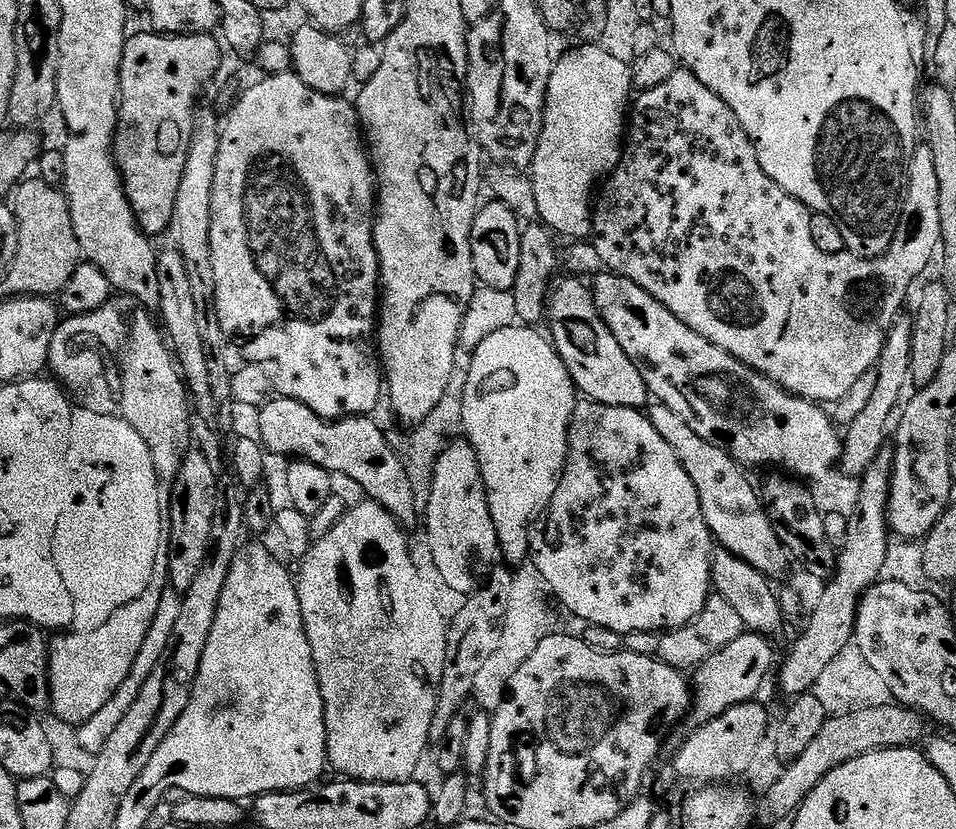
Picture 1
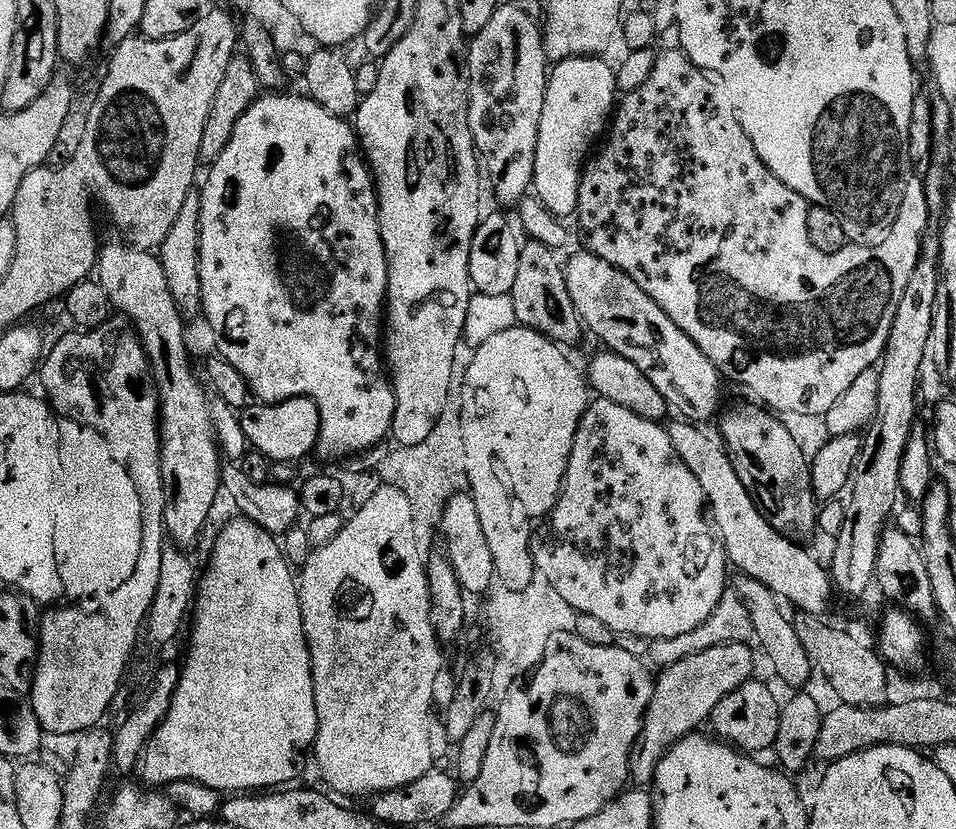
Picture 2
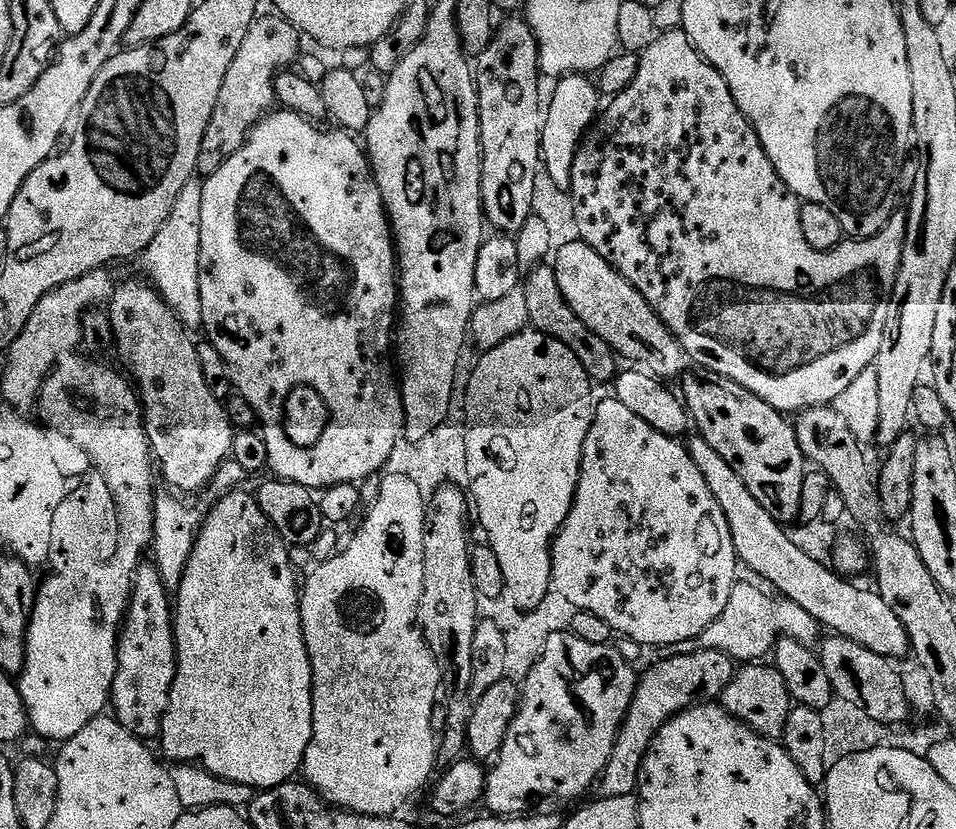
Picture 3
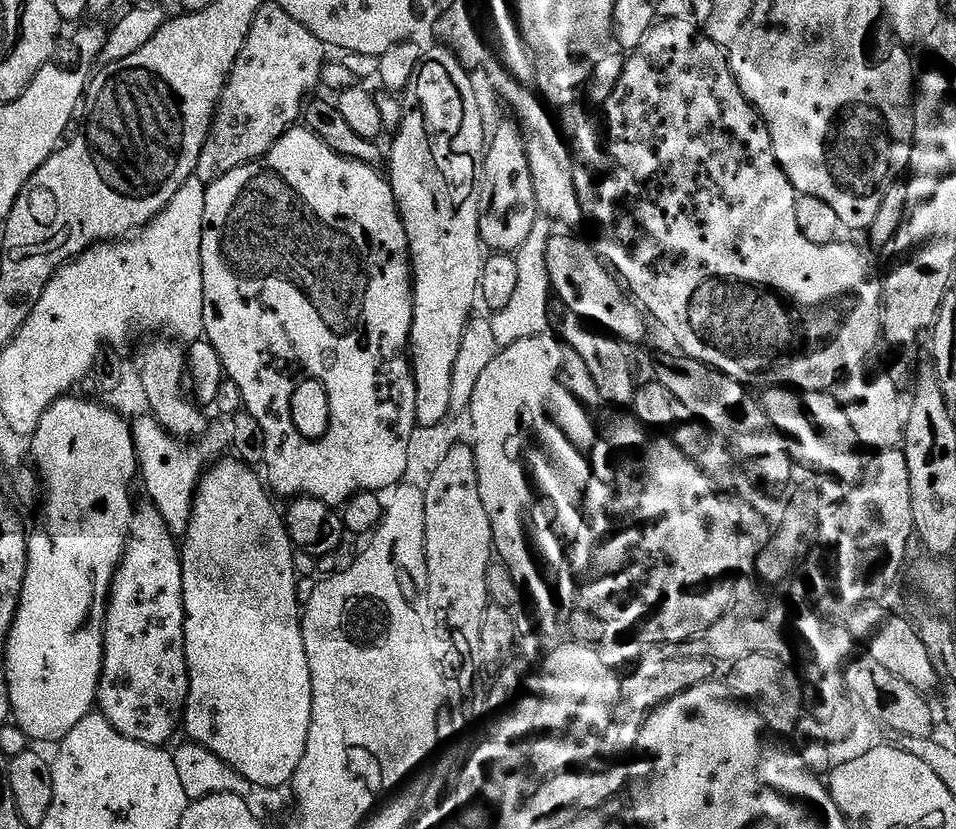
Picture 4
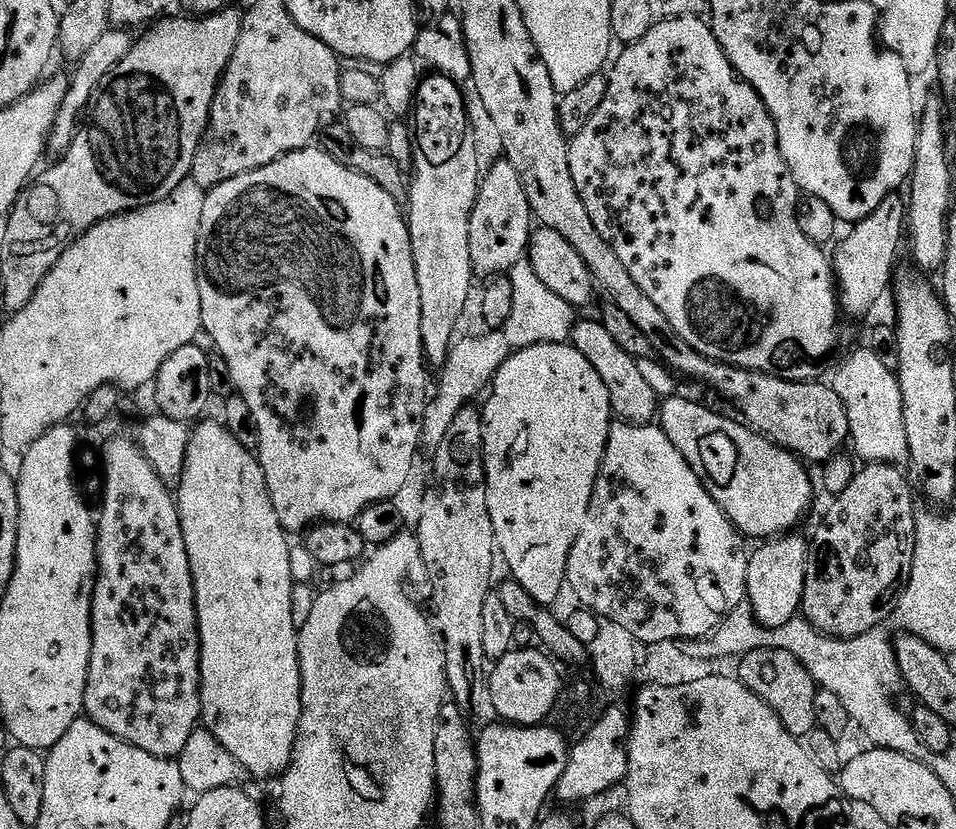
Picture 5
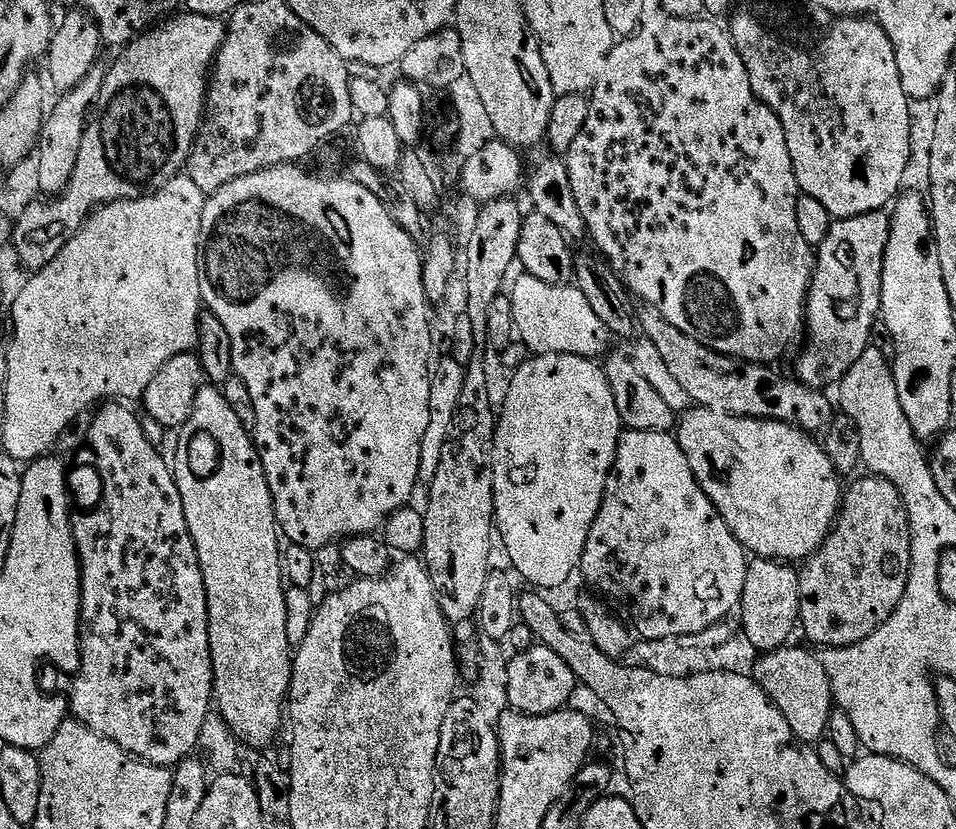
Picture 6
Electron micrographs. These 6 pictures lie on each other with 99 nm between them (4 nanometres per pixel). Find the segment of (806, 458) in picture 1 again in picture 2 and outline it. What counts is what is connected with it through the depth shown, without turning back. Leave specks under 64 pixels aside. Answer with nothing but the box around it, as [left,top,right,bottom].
[564,250,721,422]

